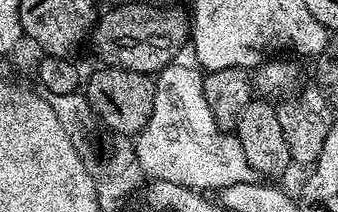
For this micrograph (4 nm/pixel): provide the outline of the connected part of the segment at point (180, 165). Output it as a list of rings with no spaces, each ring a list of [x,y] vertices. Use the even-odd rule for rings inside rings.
[[[171,63],[156,74],[153,111],[145,129],[134,140],[142,171],[150,180],[173,181],[202,191],[207,191],[211,183],[195,183],[195,175],[207,175],[207,179],[211,179],[211,175],[219,175],[219,179],[223,179],[223,183],[219,183],[222,189],[243,184],[244,181],[235,179],[235,175],[243,175],[239,167],[250,167],[249,161],[245,159],[239,163],[239,159],[231,159],[231,143],[239,142],[239,138],[217,125],[205,101],[204,74],[192,64],[181,63]]]

